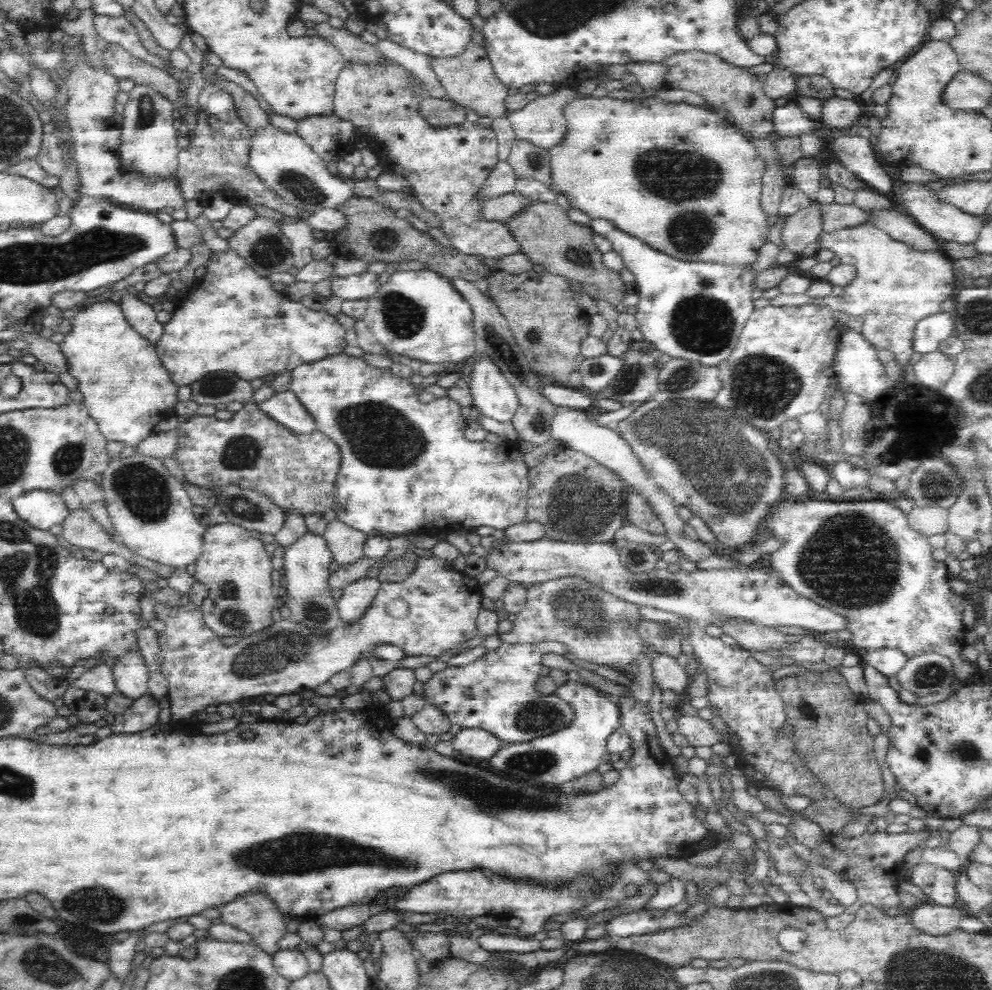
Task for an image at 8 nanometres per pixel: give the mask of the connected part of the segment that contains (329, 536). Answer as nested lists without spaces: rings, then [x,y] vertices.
[[[338,517],[327,522],[322,536],[326,539],[328,549],[332,551],[334,560],[339,566],[352,564],[365,555],[364,545],[369,536],[352,528],[352,526],[348,526]]]

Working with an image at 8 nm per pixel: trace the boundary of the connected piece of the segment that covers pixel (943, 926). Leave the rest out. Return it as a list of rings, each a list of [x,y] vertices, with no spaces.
[[[922,902],[909,911],[911,923],[916,930],[940,936],[959,928],[959,922],[964,915],[957,906],[938,906],[931,902]]]

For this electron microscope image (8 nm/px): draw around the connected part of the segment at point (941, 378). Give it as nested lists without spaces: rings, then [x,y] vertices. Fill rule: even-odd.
[[[942,351],[923,355],[923,357],[914,365],[914,374],[916,382],[921,386],[928,388],[943,388],[947,380],[952,376],[955,361],[953,357],[948,356]]]

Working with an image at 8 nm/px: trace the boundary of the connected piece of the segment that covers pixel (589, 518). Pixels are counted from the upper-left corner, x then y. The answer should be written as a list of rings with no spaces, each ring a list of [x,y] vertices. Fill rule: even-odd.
[[[559,445],[546,454],[540,464],[529,468],[528,478],[525,520],[540,522],[544,526],[546,539],[569,543],[610,543],[616,531],[626,523],[623,480],[614,471],[580,451]]]

